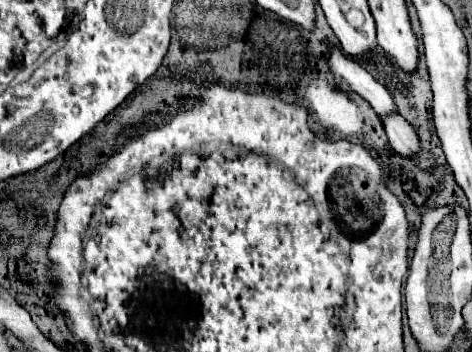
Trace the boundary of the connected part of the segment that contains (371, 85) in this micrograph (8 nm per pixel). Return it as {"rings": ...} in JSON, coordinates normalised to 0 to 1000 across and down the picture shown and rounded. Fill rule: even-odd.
{"rings":[[[714,134],[701,139],[697,190],[710,207],[714,241],[727,259],[752,259],[769,281],[778,281],[803,332],[820,332],[828,321],[841,321],[841,298],[833,287],[833,270],[803,230],[794,230],[761,179],[731,162]]]}

